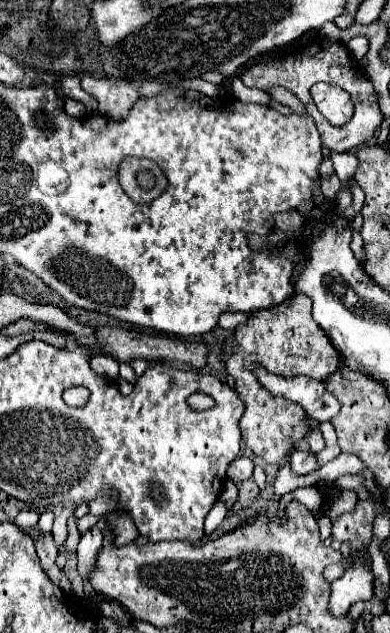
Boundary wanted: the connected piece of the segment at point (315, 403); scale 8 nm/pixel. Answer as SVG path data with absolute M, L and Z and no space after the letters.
M256 367L254 373L266 389L270 389L274 395L282 395L282 397L288 397L290 401L300 403L306 409L306 413L318 423L332 421L332 417L336 417L340 411L340 403L324 387L322 381L316 381L306 375L284 379L268 373L264 367L260 369Z

